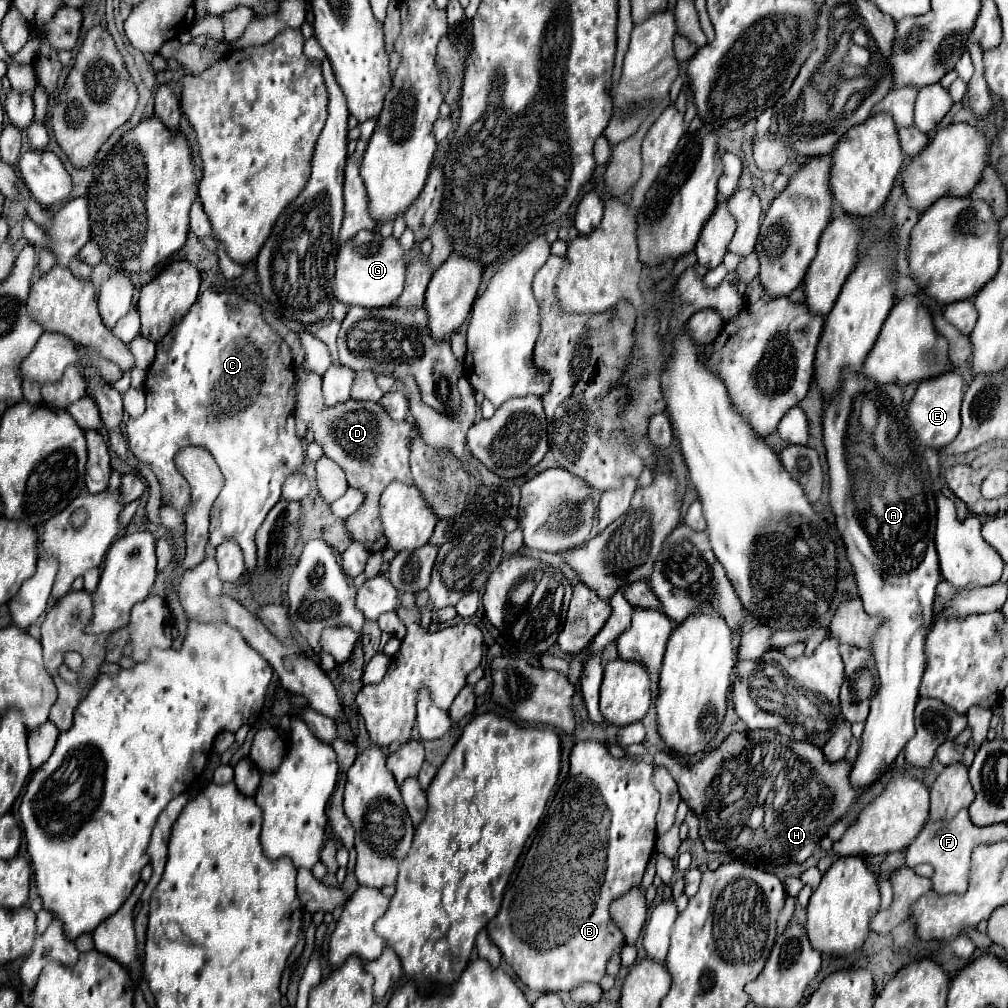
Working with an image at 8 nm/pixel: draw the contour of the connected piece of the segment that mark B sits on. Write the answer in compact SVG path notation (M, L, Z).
M578 742L572 746L572 752L570 752L570 772L566 776L566 780L562 782L562 786L558 788L542 824L536 828L536 834L534 834L534 840L532 840L532 846L528 848L526 856L524 856L524 862L516 874L518 880L512 880L512 884L508 886L506 894L504 894L504 900L502 900L502 908L500 912L488 922L486 926L486 932L490 936L490 940L502 950L502 956L504 960L512 966L512 970L518 974L518 978L530 988L530 990L544 990L544 992L558 992L558 990L566 990L570 992L578 982L600 982L602 976L606 974L606 962L610 958L610 954L614 952L614 948L624 940L624 934L620 932L620 928L612 922L610 914L608 914L608 906L614 898L626 894L630 888L638 886L642 882L642 876L644 876L644 870L650 862L650 856L654 852L654 846L656 846L657 834L656 834L656 815L659 809L660 794L656 788L654 788L653 780L653 764L648 762L640 762L636 758L614 758L606 744L600 744L600 742Z

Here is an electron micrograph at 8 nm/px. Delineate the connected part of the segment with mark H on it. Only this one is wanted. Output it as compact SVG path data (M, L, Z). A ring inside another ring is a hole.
M778 730L732 732L716 750L706 752L704 758L692 766L684 766L676 758L662 758L662 752L654 754L654 762L670 770L678 782L682 800L698 816L700 840L706 852L716 852L726 860L740 860L756 868L808 860L820 838L860 794L848 780L850 764L846 760L832 764L820 748L810 742L784 738Z

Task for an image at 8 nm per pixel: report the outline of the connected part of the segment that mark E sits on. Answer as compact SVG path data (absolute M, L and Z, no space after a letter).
M946 372L946 374L940 374L938 378L928 378L926 382L918 384L916 394L908 406L908 418L922 446L940 450L958 436L960 424L962 424L960 420L962 394L964 394L964 380L958 372Z

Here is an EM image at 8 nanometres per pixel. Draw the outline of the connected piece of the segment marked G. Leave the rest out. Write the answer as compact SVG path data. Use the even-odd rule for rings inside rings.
M362 230L350 242L344 242L336 256L334 298L348 306L382 308L392 306L404 290L406 264L404 250L394 236L382 238L376 230Z

